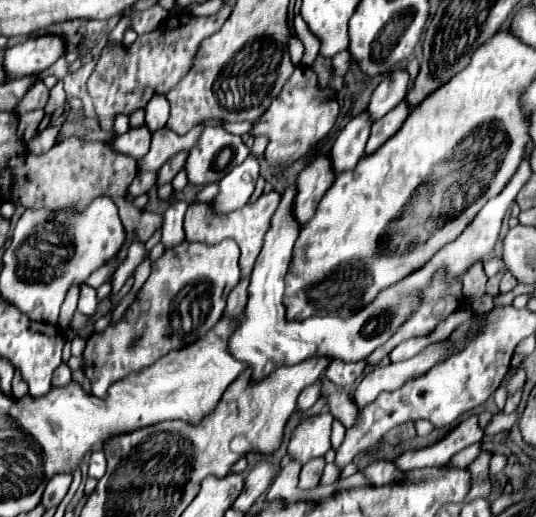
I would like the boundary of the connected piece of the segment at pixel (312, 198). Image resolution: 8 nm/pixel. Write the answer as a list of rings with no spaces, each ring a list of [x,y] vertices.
[[[319,155],[315,157],[297,177],[297,195],[293,201],[293,217],[299,221],[299,227],[303,227],[315,213],[317,203],[325,195],[325,191],[331,187],[335,179],[335,173],[331,169],[329,157]]]

